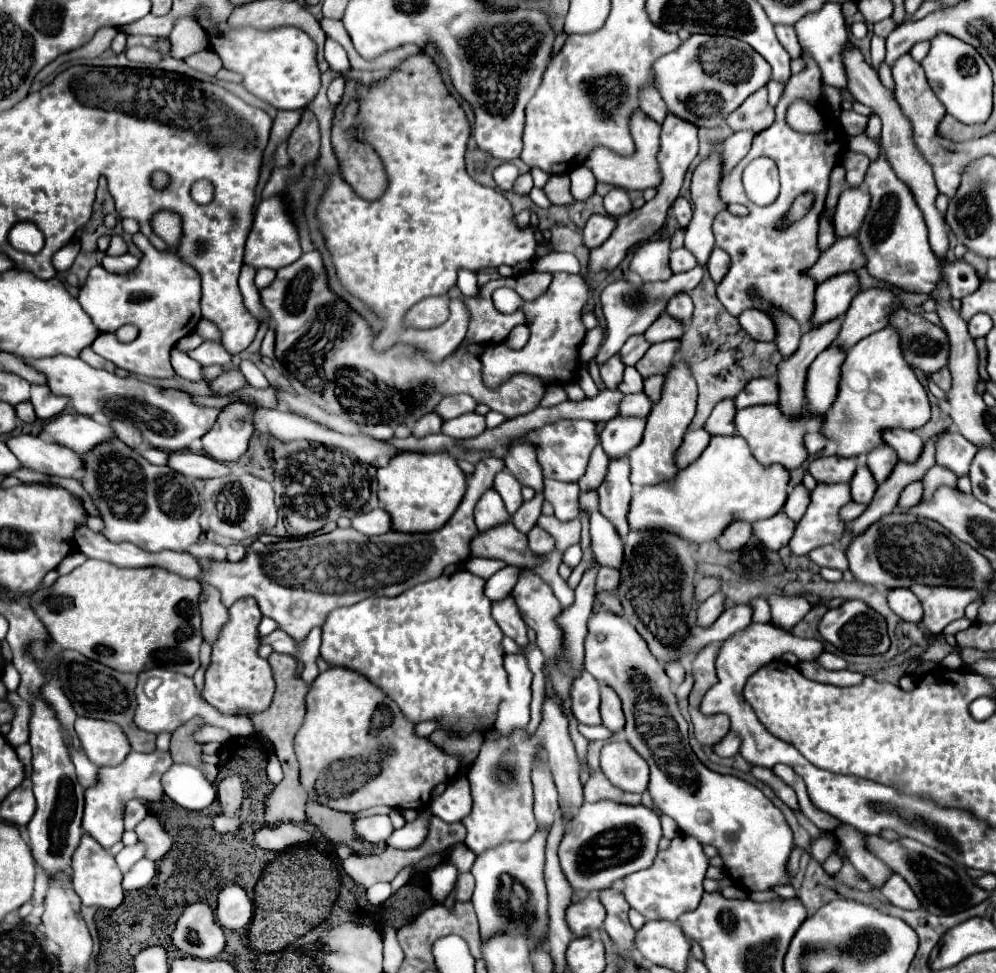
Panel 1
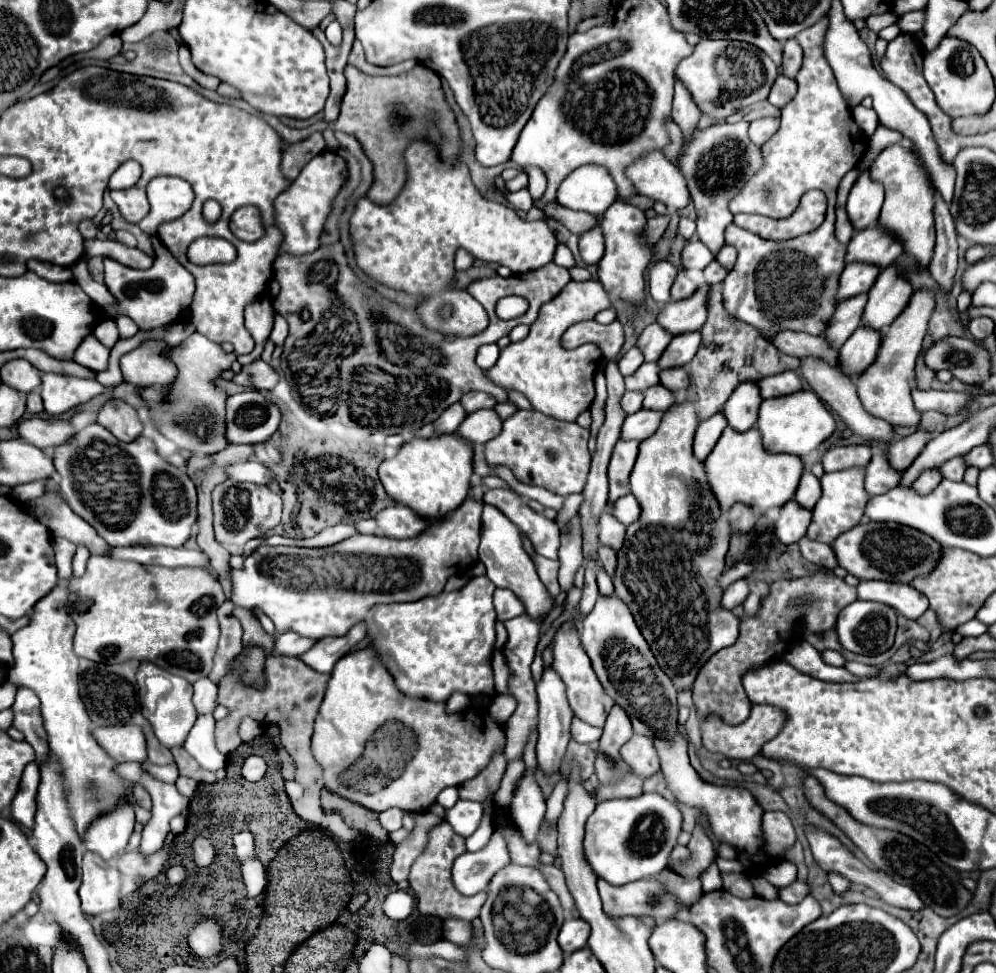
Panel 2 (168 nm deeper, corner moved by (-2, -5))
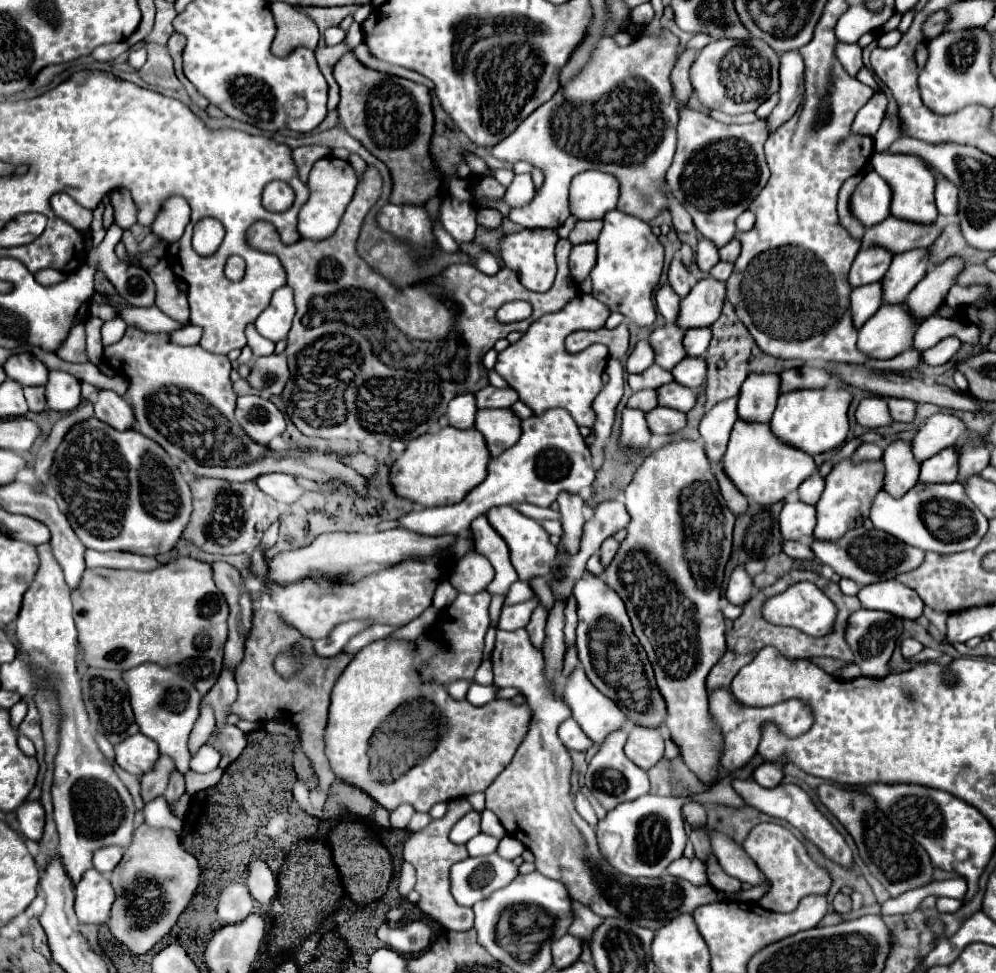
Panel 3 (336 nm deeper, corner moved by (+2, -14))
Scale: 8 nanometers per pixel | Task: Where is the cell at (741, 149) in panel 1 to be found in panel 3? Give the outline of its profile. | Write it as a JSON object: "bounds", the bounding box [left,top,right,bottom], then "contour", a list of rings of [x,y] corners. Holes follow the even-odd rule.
{"bounds":[767,50,805,130],"contour":[[[789,50],[781,54],[781,68],[779,68],[779,78],[781,78],[781,90],[779,90],[779,104],[775,106],[773,114],[767,118],[769,130],[775,130],[781,126],[785,120],[789,120],[795,110],[801,106],[803,92],[805,92],[805,80],[803,80],[803,58],[799,50]]]}

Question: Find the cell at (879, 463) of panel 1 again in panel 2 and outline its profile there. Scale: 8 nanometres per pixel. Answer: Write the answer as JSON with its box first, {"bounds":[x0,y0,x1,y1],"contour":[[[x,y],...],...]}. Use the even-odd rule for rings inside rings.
{"bounds":[885,431,929,471],"contour":[[[917,431],[905,439],[899,439],[899,441],[893,441],[887,445],[885,449],[885,455],[887,455],[887,461],[889,465],[895,469],[895,471],[905,471],[913,459],[917,457],[917,453],[925,447],[925,441],[929,439],[929,433],[925,431]]]}

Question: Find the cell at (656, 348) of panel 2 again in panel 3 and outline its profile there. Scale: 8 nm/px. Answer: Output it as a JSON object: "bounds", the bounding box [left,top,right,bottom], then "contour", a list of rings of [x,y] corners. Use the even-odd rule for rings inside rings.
{"bounds":[649,324,687,370],"contour":[[[667,324],[653,330],[649,342],[655,350],[655,364],[663,366],[665,370],[673,370],[673,366],[677,366],[687,356],[683,348],[683,336],[685,330],[677,324]]]}

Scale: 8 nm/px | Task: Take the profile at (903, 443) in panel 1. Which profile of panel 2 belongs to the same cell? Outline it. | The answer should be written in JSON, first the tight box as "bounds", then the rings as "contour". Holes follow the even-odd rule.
{"bounds":[797,357,897,441],"contour":[[[801,357],[801,363],[797,367],[799,375],[805,379],[805,383],[819,395],[819,399],[831,409],[835,411],[841,421],[847,425],[847,429],[851,429],[855,435],[859,435],[861,439],[867,439],[867,441],[893,441],[897,439],[893,427],[887,423],[887,421],[881,421],[881,419],[875,419],[873,415],[865,413],[865,409],[861,407],[861,401],[857,397],[857,391],[855,391],[855,383],[843,375],[839,375],[837,369],[829,367],[825,361],[821,361],[819,357]]]}

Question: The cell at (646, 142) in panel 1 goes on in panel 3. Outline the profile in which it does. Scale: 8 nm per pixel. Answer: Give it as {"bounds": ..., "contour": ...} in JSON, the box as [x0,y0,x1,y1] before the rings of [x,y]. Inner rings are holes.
{"bounds":[667,192,693,232],"contour":[[[667,192],[667,198],[669,198],[669,212],[673,214],[673,226],[675,226],[675,230],[677,232],[691,232],[693,230],[693,220],[689,218],[687,210],[681,208],[675,202],[675,198],[673,198],[671,192]]]}

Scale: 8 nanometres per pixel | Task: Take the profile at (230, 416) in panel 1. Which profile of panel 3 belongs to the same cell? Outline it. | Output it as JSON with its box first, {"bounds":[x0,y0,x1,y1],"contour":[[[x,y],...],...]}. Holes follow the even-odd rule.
{"bounds":[235,394,285,444],"contour":[[[259,394],[239,396],[235,414],[243,430],[247,430],[255,442],[269,444],[275,436],[281,436],[285,432],[285,416],[281,410]]]}

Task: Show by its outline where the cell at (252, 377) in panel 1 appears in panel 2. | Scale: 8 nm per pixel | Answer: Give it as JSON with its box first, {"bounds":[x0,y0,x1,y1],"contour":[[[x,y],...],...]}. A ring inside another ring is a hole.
{"bounds":[237,297,275,365],"contour":[[[259,297],[253,303],[249,303],[244,311],[245,327],[251,331],[255,341],[255,351],[251,351],[249,355],[239,355],[237,361],[241,365],[249,365],[251,361],[261,357],[263,351],[263,343],[268,339],[272,328],[273,319],[275,319],[275,311],[271,306],[269,297]]]}

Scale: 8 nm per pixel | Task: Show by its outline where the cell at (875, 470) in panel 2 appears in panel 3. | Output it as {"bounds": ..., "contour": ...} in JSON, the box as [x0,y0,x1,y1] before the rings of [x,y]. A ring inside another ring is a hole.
{"bounds":[883,440,921,496],"contour":[[[895,440],[885,448],[883,454],[885,464],[885,490],[895,496],[905,494],[919,480],[921,464],[913,458],[911,442]]]}

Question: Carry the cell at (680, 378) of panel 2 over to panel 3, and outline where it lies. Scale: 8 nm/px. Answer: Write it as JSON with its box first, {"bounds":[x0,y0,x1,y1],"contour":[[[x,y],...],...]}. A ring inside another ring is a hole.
{"bounds":[671,356,707,388],"contour":[[[687,356],[671,372],[675,376],[675,382],[683,382],[683,386],[689,386],[689,388],[699,388],[707,374],[707,362],[705,358]]]}

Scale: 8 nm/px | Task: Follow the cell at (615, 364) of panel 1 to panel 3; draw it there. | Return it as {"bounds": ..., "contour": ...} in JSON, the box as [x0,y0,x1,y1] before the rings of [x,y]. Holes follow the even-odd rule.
{"bounds":[627,340,655,374],"contour":[[[641,340],[637,342],[637,346],[633,348],[633,352],[627,358],[627,372],[629,374],[637,374],[647,370],[651,364],[655,362],[655,352],[649,344],[649,340]]]}

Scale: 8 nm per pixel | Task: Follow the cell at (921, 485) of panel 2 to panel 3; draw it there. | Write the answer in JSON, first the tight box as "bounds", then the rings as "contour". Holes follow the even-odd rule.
{"bounds":[921,448,959,482],"contour":[[[947,448],[921,464],[921,482],[955,482],[959,468],[959,450]]]}

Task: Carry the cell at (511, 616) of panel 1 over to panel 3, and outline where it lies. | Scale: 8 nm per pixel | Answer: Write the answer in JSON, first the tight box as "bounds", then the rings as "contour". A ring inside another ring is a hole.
{"bounds":[485,628,723,930],"contour":[[[523,628],[515,632],[497,630],[491,662],[495,684],[501,688],[519,688],[533,710],[533,722],[525,742],[517,748],[513,762],[485,790],[487,808],[499,816],[509,836],[517,838],[533,852],[537,870],[565,882],[571,898],[589,906],[595,914],[603,918],[621,918],[651,930],[659,930],[679,914],[691,914],[701,904],[723,900],[723,894],[709,884],[695,886],[669,874],[663,874],[661,878],[629,878],[605,860],[597,846],[595,828],[591,828],[575,810],[575,796],[569,782],[573,762],[569,750],[557,736],[559,724],[571,718],[571,708],[545,678],[543,654],[529,642]]]}

